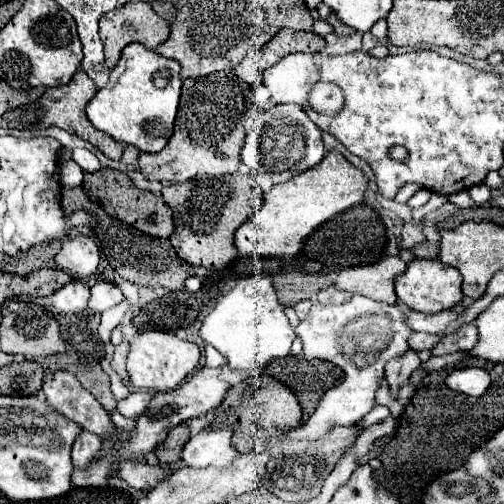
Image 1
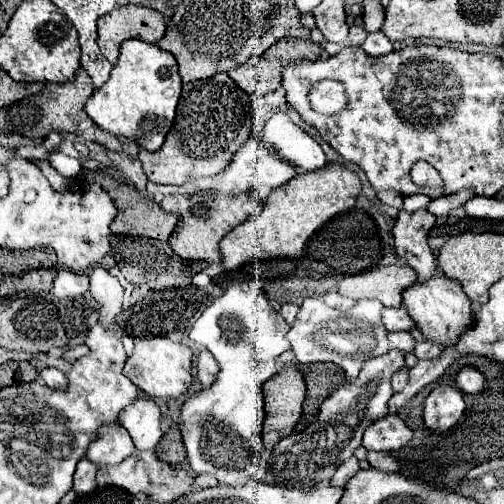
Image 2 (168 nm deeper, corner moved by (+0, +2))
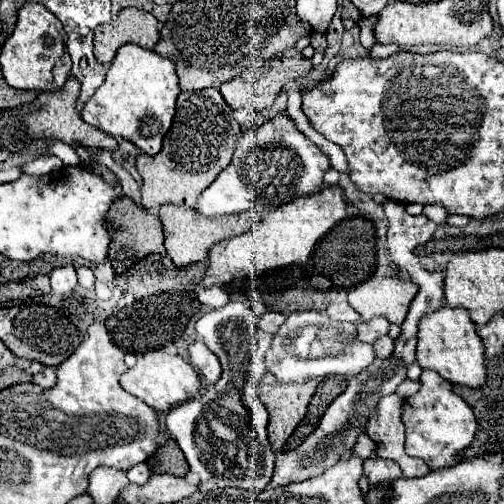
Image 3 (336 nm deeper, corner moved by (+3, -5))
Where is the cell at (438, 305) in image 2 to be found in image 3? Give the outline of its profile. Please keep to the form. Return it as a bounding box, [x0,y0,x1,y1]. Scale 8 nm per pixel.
[417,307,487,389]

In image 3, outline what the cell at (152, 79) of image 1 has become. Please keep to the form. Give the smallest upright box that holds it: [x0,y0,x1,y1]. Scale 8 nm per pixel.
[81,45,179,155]

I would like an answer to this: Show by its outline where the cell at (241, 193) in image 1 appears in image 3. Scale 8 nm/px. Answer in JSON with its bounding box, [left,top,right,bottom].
[159,205,259,267]

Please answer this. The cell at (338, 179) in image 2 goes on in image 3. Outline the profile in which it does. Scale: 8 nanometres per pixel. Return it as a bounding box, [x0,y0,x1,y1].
[203,187,345,287]

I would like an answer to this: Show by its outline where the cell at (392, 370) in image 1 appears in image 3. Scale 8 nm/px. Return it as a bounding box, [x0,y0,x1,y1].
[365,393,429,479]

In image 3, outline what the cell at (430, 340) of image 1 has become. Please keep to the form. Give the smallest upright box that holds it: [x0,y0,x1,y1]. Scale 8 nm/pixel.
[373,335,393,359]

